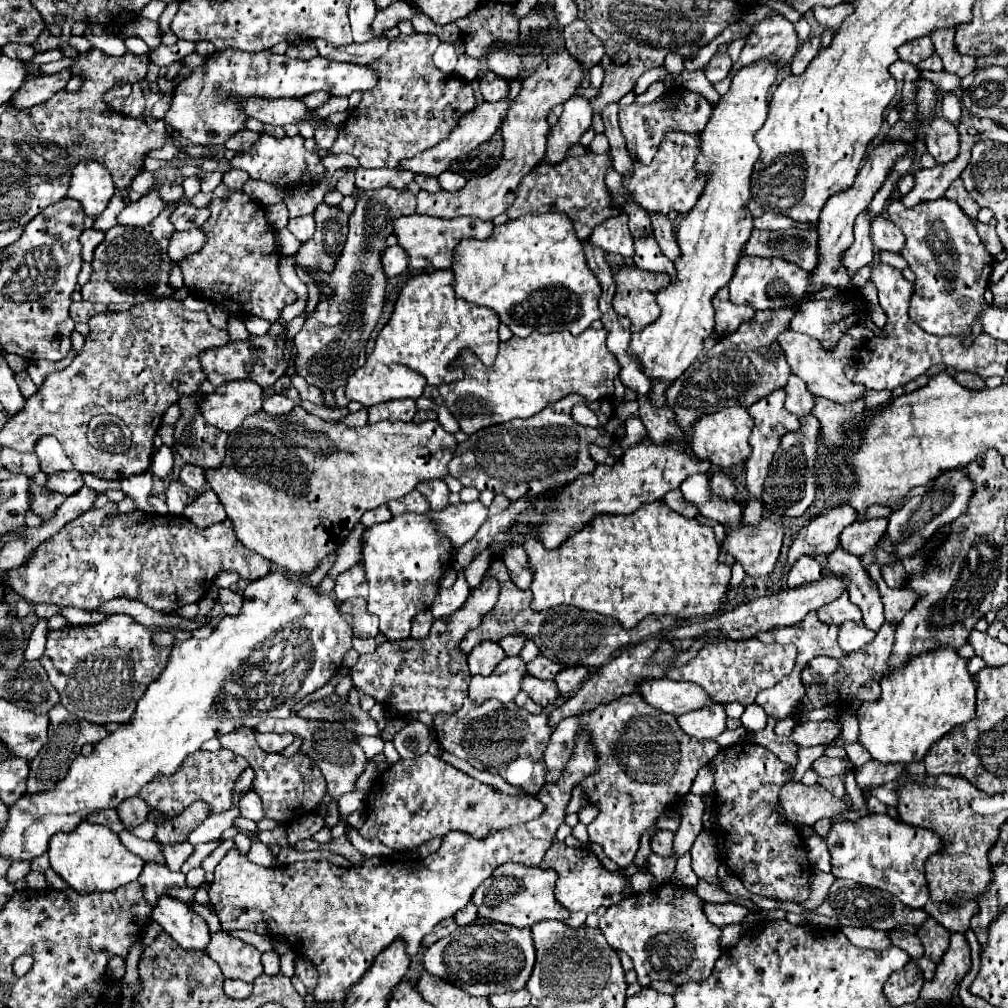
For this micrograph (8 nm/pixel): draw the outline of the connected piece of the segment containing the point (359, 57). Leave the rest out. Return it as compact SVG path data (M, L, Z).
M373 38L365 44L349 44L349 46L335 46L325 40L315 40L315 46L323 58L365 66L373 58L379 58L379 54L383 54L387 50L389 40L387 38Z

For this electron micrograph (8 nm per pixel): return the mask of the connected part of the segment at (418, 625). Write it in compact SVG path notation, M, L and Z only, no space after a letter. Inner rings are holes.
M425 610L423 614L415 616L415 622L413 622L413 628L411 628L411 636L413 638L425 638L429 634L429 628L433 624L433 614L429 610Z

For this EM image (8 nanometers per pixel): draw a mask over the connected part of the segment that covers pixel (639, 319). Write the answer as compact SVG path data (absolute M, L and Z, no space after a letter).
M623 266L615 274L617 292L613 298L613 310L631 320L631 332L643 330L661 316L655 296L659 290L667 288L667 282L671 282L667 274L647 272L631 266Z

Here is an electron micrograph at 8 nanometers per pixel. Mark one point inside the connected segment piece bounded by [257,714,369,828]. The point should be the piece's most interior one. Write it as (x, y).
(341, 760)

